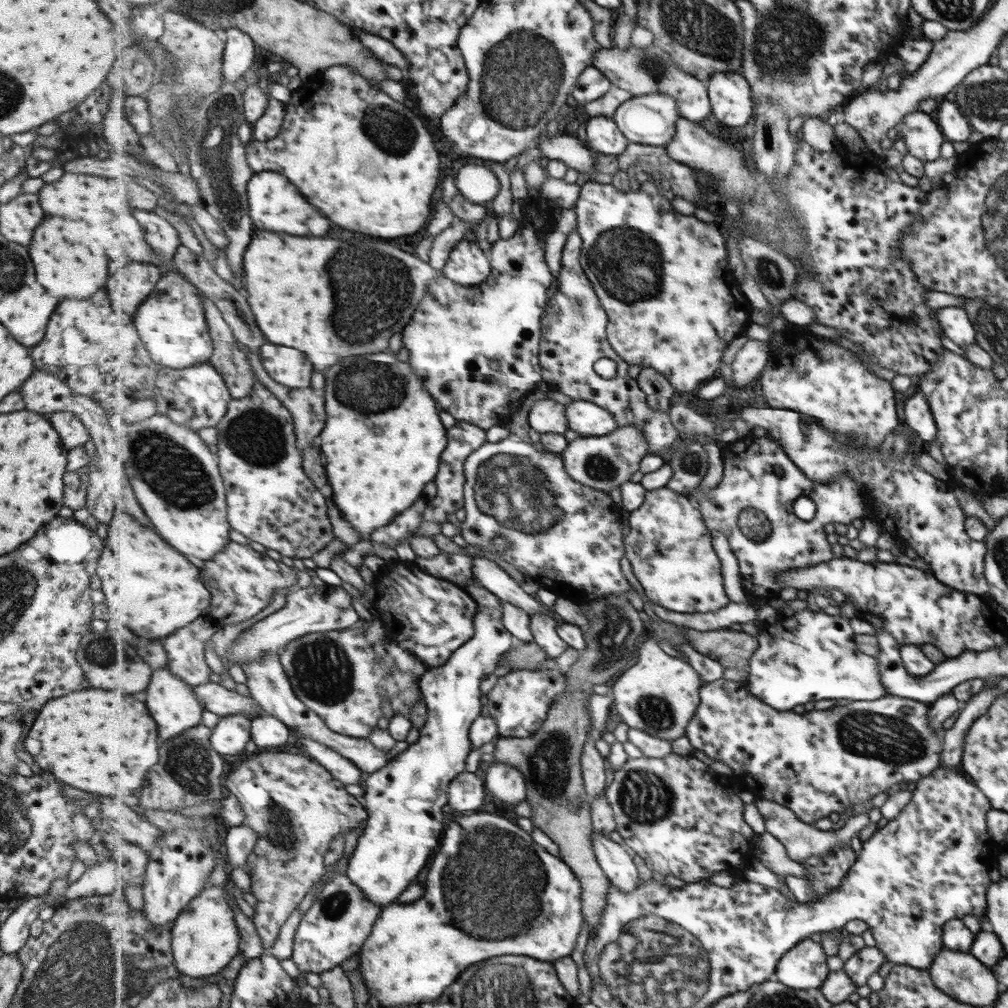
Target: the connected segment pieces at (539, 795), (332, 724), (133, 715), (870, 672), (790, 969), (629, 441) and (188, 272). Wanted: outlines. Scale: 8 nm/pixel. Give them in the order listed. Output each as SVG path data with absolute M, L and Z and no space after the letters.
M613 593L612 595L598 598L586 605L592 610L594 621L589 623L584 631L587 646L584 653L572 664L565 674L567 677L567 690L558 699L554 700L548 712L548 718L543 726L533 735L527 738L501 737L495 741L494 763L509 764L525 776L527 782L527 800L530 802L534 815L531 817L534 826L542 830L560 849L560 858L574 870L575 874L582 880L583 885L583 912L589 926L589 932L594 935L599 926L601 915L607 906L607 894L611 890L612 883L607 878L606 872L599 864L598 857L594 849L594 828L592 820L591 798L585 790L583 784L583 774L581 774L581 756L586 747L588 733L591 726L589 714L589 698L594 696L593 686L595 684L612 685L627 670L633 668L639 662L639 638L645 632L645 626L641 622L639 612L629 600L627 595Z
M365 627L311 633L292 640L281 652L282 665L298 697L323 717L331 730L355 738L371 737L382 717L385 697L398 714L407 717L422 699L421 677L400 669L387 652L383 660L377 658L375 648L367 642Z
M81 689L59 698L49 699L36 712L33 724L23 738L20 747L33 756L41 770L53 774L59 784L91 793L93 796L105 796L135 800L135 790L141 788L147 780L149 770L159 762L159 730L157 722L149 716L150 710L143 697L135 700L127 692L103 692L103 690Z
M823 607L820 611L811 611L811 609L805 608L796 611L793 613L793 615L783 615L779 617L779 622L777 622L777 624L773 623L773 626L771 626L771 632L767 630L765 634L760 632L757 635L758 639L760 640L760 647L751 657L750 666L748 668L749 676L746 682L749 684L750 691L765 704L772 705L776 709L779 709L779 712L791 711L791 708L797 704L805 704L805 702L817 702L817 700L841 700L841 698L845 698L849 701L866 701L881 698L883 695L889 695L884 691L884 688L880 683L880 678L878 677L878 661L872 656L867 656L866 653L863 653L857 647L857 636L853 634L853 631L851 631L848 620L849 619L845 619L845 617L841 617L841 615L826 614L823 611Z
M807 938L782 955L774 979L789 988L815 990L825 982L827 967L821 946Z
M633 425L619 427L605 436L579 436L569 443L561 455L571 478L608 493L633 478L633 474L642 468L642 460L648 452L649 443L644 432Z
M181 245L174 256L174 263L177 266L177 270L183 274L189 281L193 282L195 287L199 288L205 296L209 296L209 299L213 299L216 306L221 310L225 321L229 323L229 326L234 330L234 336L236 339L245 345L250 353L253 353L261 358L261 347L268 344L265 340L263 332L259 330L257 322L255 322L255 316L253 316L253 310L251 306L247 304L247 298L244 294L241 294L233 285L229 284L229 281L223 280L221 276L217 275L217 271L211 266L209 262L203 257L195 254L193 250L187 248L185 245Z

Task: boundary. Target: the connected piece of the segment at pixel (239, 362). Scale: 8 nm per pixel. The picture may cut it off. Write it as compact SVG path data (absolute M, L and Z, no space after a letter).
M215 341L214 356L209 361L222 373L235 399L249 396L259 382L245 352L231 342Z

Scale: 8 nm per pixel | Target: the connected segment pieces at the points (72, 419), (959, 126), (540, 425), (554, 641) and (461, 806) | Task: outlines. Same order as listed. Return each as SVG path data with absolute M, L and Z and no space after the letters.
M57 411L51 413L51 416L47 416L47 420L55 432L61 436L62 445L66 449L88 446L90 443L88 430L83 427L75 415L65 411Z
M950 97L940 99L936 105L936 111L937 126L945 140L963 142L968 139L972 129Z
M539 399L529 414L529 423L535 436L545 432L565 434L569 430L567 408L550 399Z
M537 613L532 616L531 630L534 641L548 652L550 658L561 656L568 644L559 636L558 621L553 613Z
M463 772L450 785L448 805L453 811L467 814L469 810L479 810L485 804L486 784L477 774Z

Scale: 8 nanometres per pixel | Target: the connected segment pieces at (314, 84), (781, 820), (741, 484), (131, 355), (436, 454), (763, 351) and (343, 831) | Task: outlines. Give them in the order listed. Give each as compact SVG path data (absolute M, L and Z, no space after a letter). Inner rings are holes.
M349 65L331 67L301 78L293 86L293 90L294 95L291 102L286 103L285 120L277 138L268 140L268 142L252 139L247 144L247 156L250 167L254 172L283 172L289 180L295 180L295 184L299 184L299 192L303 192L303 196L307 196L311 200L311 204L315 204L317 208L323 208L323 212L327 212L327 216L331 216L331 220L335 220L337 226L343 226L347 230L355 230L355 232L371 234L371 236L381 236L381 238L399 238L399 236L407 236L407 234L415 234L415 232L423 230L429 222L431 212L433 212L431 202L433 202L433 194L435 194L435 190L439 186L439 180L441 180L439 150L435 146L433 134L423 126L423 120L417 118L417 114L413 114L413 110L409 110L408 104L399 104L397 100L393 100L389 94L385 94L379 87L369 84L367 78Z
M757 798L755 805L764 820L766 831L776 836L779 842L785 847L787 856L797 862L806 859L808 856L822 855L831 849L849 845L850 838L853 838L854 835L858 835L862 828L869 824L867 814L856 814L857 816L851 816L851 818L847 819L845 825L837 831L831 830L823 832L823 830L814 828L813 824L810 825L801 822L801 820L798 820L794 816L792 810L781 806L778 802Z
M749 433L733 443L720 446L724 467L721 481L708 494L701 493L697 487L689 495L697 500L711 534L724 532L729 537L733 554L740 565L741 582L749 595L750 602L761 602L761 600L771 602L776 599L782 588L777 583L780 572L787 569L813 567L833 558L823 534L823 526L827 522L843 522L847 525L854 518L863 516L865 508L860 486L849 475L841 475L828 483L811 480L796 467L780 444L768 435L755 437ZM777 466L781 469L781 474L775 473ZM799 496L806 496L814 502L815 514L809 521L799 520L793 514L792 502Z
M103 290L93 292L85 300L61 300L51 314L43 339L29 352L35 369L43 369L46 373L60 378L72 393L89 397L111 416L117 408L125 409L138 400L155 396L154 388L161 366L149 355L134 318L125 312L113 312Z
M379 352L379 354L369 354L367 356L353 356L353 358L342 358L337 364L330 366L324 372L326 379L326 410L327 410L327 423L322 430L318 440L321 451L327 458L329 464L326 465L326 471L328 472L328 478L330 480L329 485L333 490L333 502L339 512L343 514L345 520L347 520L359 534L361 539L370 538L372 532L375 532L381 527L386 527L389 522L393 522L393 519L397 519L399 514L405 512L408 508L411 508L421 496L423 496L423 490L429 482L435 480L437 472L439 472L439 464L441 464L441 456L446 452L446 448L450 440L448 439L448 429L443 424L439 412L441 408L438 406L438 402L432 395L432 392L426 387L426 380L419 376L414 369L414 366L409 362L401 362L397 354L393 352Z
M749 339L731 365L734 388L750 386L755 378L760 379L767 362L771 360L771 352L769 342Z
M265 752L243 762L227 778L229 793L237 796L247 820L244 825L253 828L259 835L254 851L245 863L245 870L251 875L252 895L258 903L254 906L253 917L263 946L269 950L278 939L282 926L297 911L305 896L325 874L325 854L337 836L348 835L358 826L365 824L370 814L353 794L347 792L343 782L335 779L319 761L301 754L289 752Z

